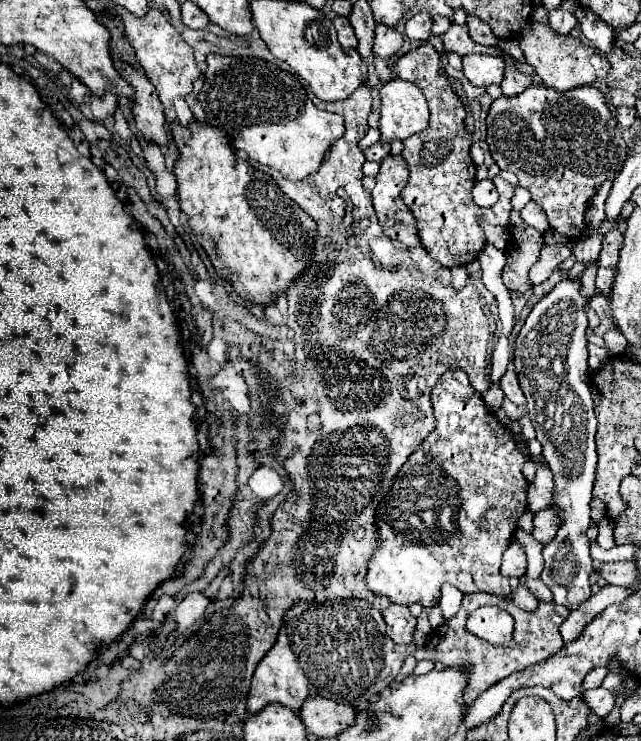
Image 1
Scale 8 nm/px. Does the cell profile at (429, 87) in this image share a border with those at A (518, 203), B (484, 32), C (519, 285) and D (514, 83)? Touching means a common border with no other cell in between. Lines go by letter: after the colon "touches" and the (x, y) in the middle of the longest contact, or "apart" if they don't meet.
A: touches (510, 200)
B: apart
C: touches (509, 217)
D: apart

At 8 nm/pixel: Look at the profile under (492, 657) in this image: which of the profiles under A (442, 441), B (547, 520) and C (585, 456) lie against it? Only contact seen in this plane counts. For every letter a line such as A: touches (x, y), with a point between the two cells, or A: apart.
A: touches (485, 592)
B: apart
C: touches (561, 604)

